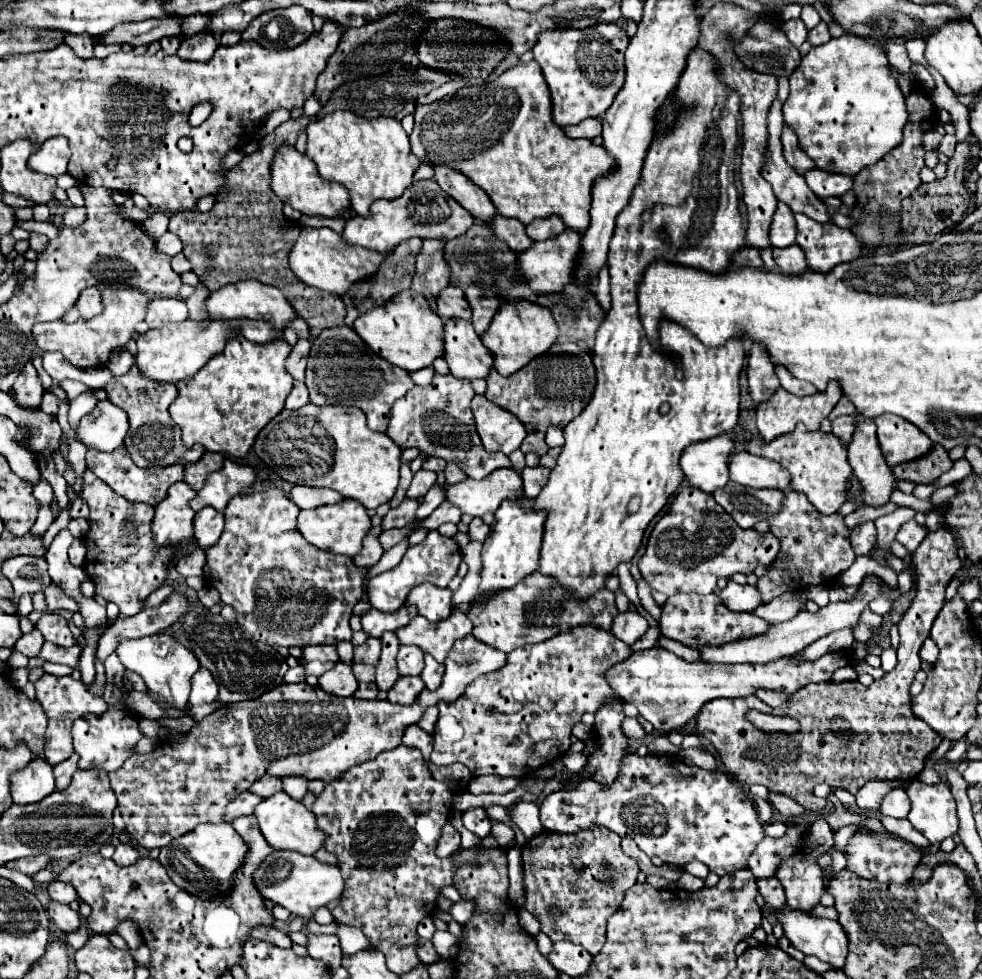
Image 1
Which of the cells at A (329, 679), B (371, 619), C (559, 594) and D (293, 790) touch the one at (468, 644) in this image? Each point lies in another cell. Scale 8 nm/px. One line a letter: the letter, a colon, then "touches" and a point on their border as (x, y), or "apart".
A: touches (333, 694)
B: apart
C: touches (489, 644)
D: touches (297, 775)

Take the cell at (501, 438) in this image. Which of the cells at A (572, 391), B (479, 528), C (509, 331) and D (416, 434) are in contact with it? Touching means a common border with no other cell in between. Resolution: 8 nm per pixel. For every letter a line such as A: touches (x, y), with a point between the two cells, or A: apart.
A: touches (512, 414)
B: apart
C: apart
D: touches (478, 433)

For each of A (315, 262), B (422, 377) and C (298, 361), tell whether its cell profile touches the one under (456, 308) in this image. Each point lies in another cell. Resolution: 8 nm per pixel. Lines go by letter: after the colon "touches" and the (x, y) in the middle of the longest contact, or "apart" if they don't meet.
A: apart
B: apart
C: apart

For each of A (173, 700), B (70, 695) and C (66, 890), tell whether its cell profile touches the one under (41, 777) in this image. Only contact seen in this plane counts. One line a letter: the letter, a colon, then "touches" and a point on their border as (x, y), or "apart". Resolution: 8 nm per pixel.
A: apart
B: touches (48, 761)
C: apart

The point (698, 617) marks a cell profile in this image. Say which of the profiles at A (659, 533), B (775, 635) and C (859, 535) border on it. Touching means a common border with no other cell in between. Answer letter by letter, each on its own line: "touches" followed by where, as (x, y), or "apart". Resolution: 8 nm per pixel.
A: touches (691, 592)
B: touches (737, 640)
C: apart

